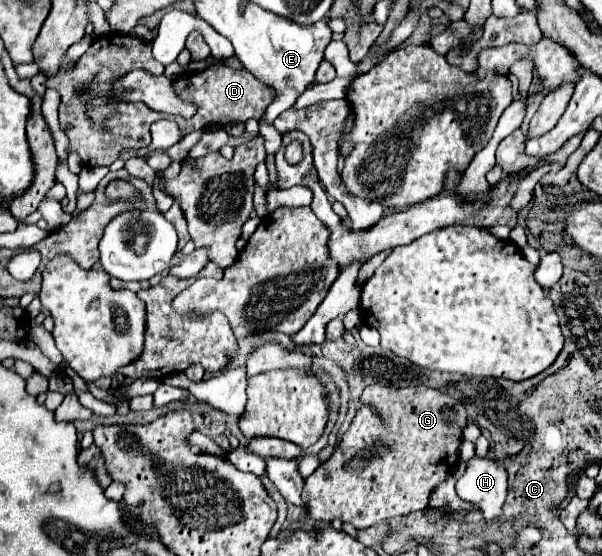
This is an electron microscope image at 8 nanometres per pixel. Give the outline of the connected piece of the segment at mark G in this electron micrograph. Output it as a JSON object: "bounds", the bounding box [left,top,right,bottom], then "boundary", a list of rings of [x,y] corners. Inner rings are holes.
{"bounds":[303,385,467,529],"boundary":[[[369,385],[363,391],[363,405],[357,411],[349,431],[337,445],[329,461],[325,461],[307,481],[303,489],[305,515],[309,519],[333,521],[339,517],[343,523],[351,523],[357,529],[367,529],[377,521],[405,515],[411,511],[423,511],[429,503],[431,489],[441,483],[449,473],[453,473],[453,461],[457,459],[457,449],[461,445],[461,429],[467,423],[465,407],[449,395],[429,387],[381,387]],[[369,405],[377,407],[379,415],[373,415]]]}

